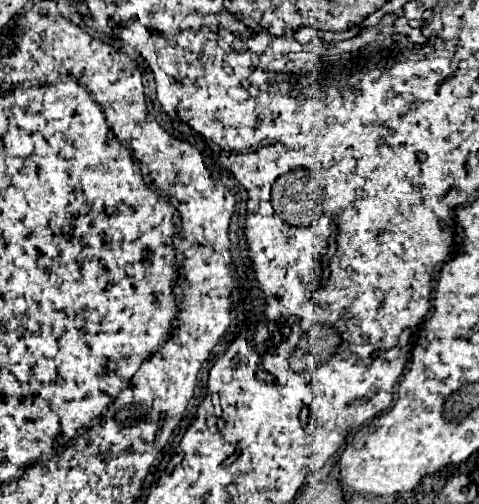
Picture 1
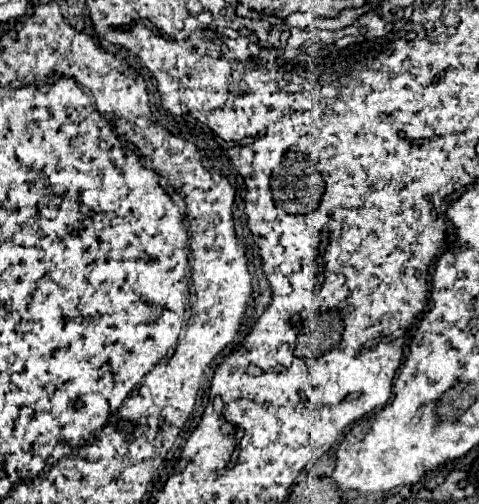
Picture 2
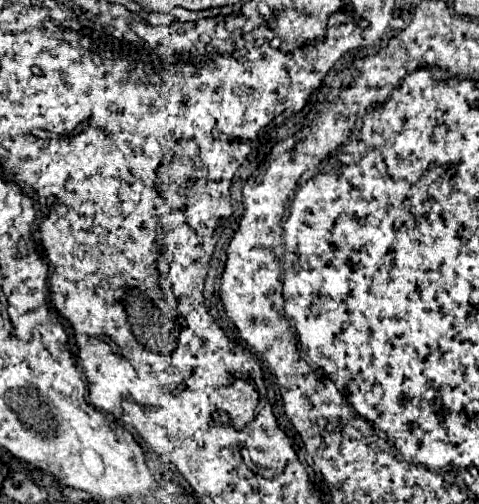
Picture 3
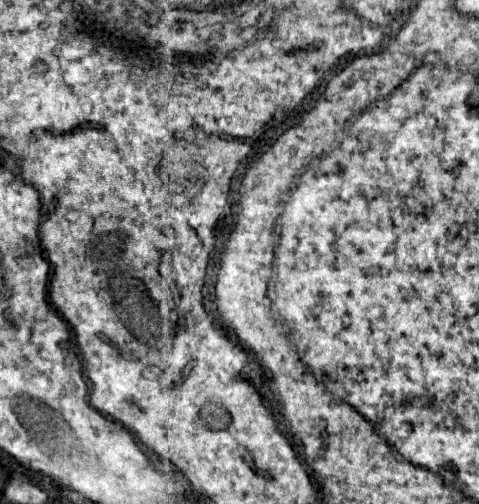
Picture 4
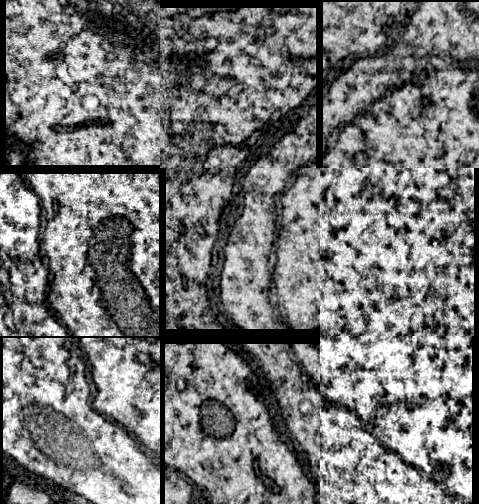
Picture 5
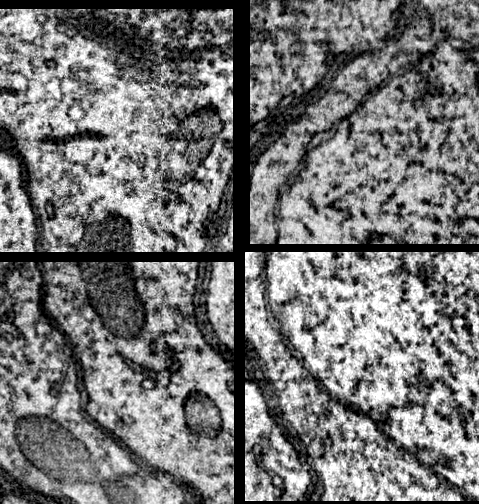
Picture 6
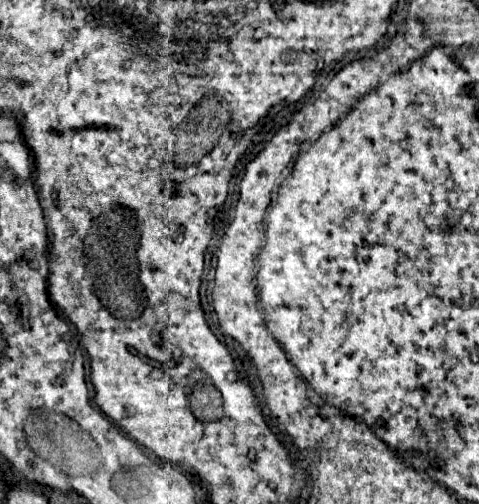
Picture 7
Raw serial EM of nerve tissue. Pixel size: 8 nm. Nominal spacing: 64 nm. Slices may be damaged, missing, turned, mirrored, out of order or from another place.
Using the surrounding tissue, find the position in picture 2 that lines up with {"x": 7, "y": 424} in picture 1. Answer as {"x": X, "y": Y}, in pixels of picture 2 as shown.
{"x": 9, "y": 431}

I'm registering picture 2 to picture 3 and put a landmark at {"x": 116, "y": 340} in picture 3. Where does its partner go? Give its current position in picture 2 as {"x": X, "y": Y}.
{"x": 362, "y": 340}

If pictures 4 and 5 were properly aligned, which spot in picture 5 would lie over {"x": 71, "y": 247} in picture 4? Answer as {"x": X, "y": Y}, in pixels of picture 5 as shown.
{"x": 70, "y": 253}

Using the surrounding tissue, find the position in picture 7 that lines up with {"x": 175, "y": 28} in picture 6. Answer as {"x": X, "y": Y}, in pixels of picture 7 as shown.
{"x": 182, "y": 19}

